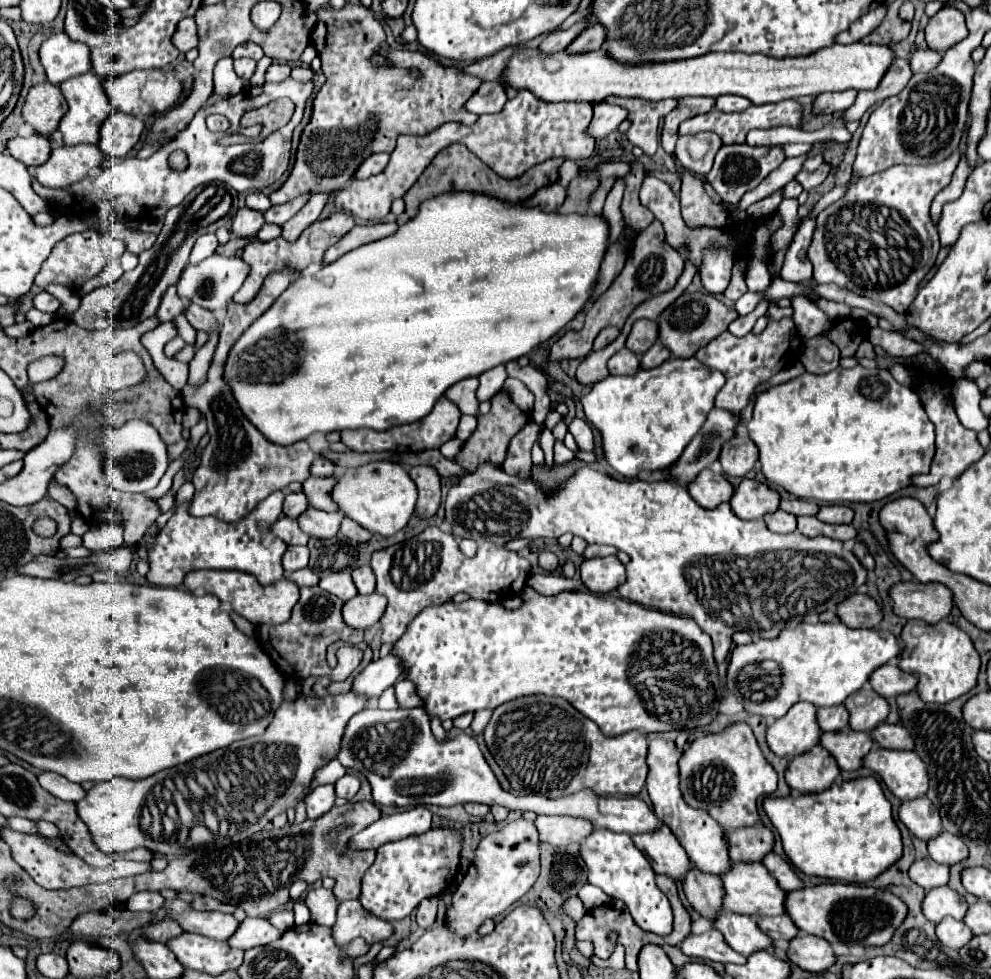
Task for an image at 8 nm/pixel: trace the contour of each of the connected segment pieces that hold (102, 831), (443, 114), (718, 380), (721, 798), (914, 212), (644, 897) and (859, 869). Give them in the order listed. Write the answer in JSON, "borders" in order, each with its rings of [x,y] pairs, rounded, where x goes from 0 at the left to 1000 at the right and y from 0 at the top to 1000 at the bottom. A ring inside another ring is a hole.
{"borders":[[[[165,787],[161,791],[155,791],[153,795],[141,797],[141,799],[133,799],[129,795],[115,795],[109,799],[101,799],[95,801],[87,813],[77,821],[79,823],[79,834],[81,838],[89,844],[89,850],[93,854],[93,860],[107,872],[121,872],[133,866],[149,866],[151,870],[163,870],[163,872],[178,872],[178,864],[170,864],[165,860],[157,860],[153,858],[145,846],[141,844],[143,838],[143,823],[147,821],[149,813],[155,811],[163,811],[163,807],[168,807],[168,797],[174,797],[178,789],[174,787]]],[[[349,4],[345,10],[337,10],[335,6],[319,10],[319,27],[313,33],[313,45],[319,49],[321,57],[325,59],[325,74],[329,78],[329,86],[319,96],[317,114],[313,127],[305,135],[305,143],[299,157],[297,174],[293,176],[287,190],[272,200],[274,208],[289,208],[305,198],[339,198],[351,188],[361,170],[379,155],[396,155],[400,151],[400,141],[404,137],[420,137],[428,139],[446,129],[448,125],[480,125],[480,116],[472,114],[468,108],[472,100],[482,92],[484,80],[466,74],[464,69],[446,67],[434,55],[422,51],[400,51],[390,49],[385,55],[383,49],[390,45],[390,33],[383,20],[377,16],[375,10],[367,8],[365,4]],[[375,57],[387,57],[394,65],[377,65],[373,63]],[[414,72],[422,72],[424,76],[418,80]]],[[[674,366],[674,370],[658,376],[658,378],[644,378],[640,384],[614,384],[605,390],[601,390],[597,394],[597,398],[585,407],[587,415],[589,415],[589,421],[591,421],[591,429],[597,431],[605,441],[607,441],[607,456],[609,456],[609,466],[614,470],[614,474],[618,478],[622,478],[628,486],[632,488],[642,488],[642,484],[652,478],[652,480],[672,480],[678,472],[682,472],[682,468],[686,468],[686,464],[690,462],[690,458],[694,456],[694,451],[700,447],[700,443],[706,439],[706,435],[710,433],[712,429],[712,423],[718,419],[720,415],[720,407],[725,402],[725,398],[731,394],[731,382],[725,380],[725,378],[718,378],[714,374],[710,374],[708,370],[704,370],[702,366]]],[[[735,742],[731,748],[714,750],[690,766],[686,774],[686,807],[698,825],[708,825],[731,844],[743,848],[767,840],[765,817],[783,809],[785,791],[771,774],[757,742]]],[[[965,155],[953,165],[947,165],[940,170],[910,168],[910,170],[900,170],[892,176],[880,178],[876,182],[864,184],[846,206],[836,210],[823,223],[823,235],[815,255],[815,264],[821,272],[823,288],[829,288],[829,290],[842,288],[868,302],[884,304],[896,311],[898,315],[902,315],[906,321],[912,321],[924,302],[926,290],[945,270],[949,247],[947,247],[945,231],[940,229],[940,223],[938,223],[938,208],[942,200],[959,188],[969,161],[971,157]]],[[[599,848],[597,854],[589,856],[585,870],[593,885],[593,901],[607,907],[616,917],[628,919],[648,950],[660,952],[664,956],[674,956],[678,952],[676,921],[662,905],[662,893],[654,876],[640,864],[634,852]]],[[[880,793],[864,795],[858,799],[846,799],[831,809],[813,811],[809,813],[809,825],[803,823],[801,813],[773,815],[771,829],[775,831],[781,846],[785,848],[793,874],[811,893],[848,899],[848,901],[872,903],[882,899],[886,893],[890,893],[910,876],[910,852],[900,836],[900,823],[894,817],[888,799]]]]}

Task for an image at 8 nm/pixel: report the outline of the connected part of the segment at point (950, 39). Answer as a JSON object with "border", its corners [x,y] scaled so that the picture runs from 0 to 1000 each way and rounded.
{"border":[[[961,6],[945,12],[934,27],[934,43],[940,51],[955,53],[959,47],[967,45],[977,37],[977,29],[973,25],[973,14]]]}

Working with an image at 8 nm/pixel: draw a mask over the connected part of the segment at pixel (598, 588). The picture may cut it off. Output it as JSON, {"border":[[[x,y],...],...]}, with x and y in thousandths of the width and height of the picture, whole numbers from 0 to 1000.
{"border":[[[622,568],[595,570],[585,578],[589,599],[599,607],[616,607],[632,594],[630,576]]]}

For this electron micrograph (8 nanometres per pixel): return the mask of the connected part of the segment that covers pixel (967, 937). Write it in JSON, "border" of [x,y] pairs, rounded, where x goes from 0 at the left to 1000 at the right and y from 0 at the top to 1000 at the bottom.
{"border":[[[953,938],[953,942],[949,942],[945,946],[945,956],[949,958],[949,962],[953,966],[969,970],[969,968],[973,968],[981,960],[983,954],[981,954],[981,950],[973,942],[967,942],[963,938]]]}

